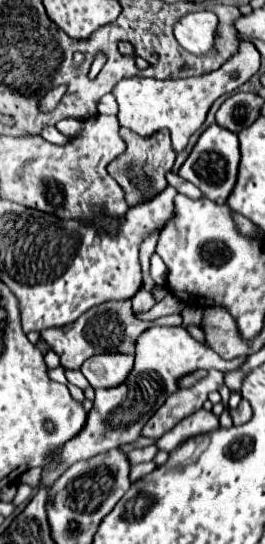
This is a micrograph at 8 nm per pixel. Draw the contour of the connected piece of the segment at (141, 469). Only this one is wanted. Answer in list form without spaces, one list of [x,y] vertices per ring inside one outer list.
[[[144,462],[144,464],[136,464],[136,466],[132,466],[130,480],[132,480],[132,482],[136,482],[136,480],[144,478],[146,474],[150,474],[154,468],[156,468],[156,464],[148,464],[148,462]]]

